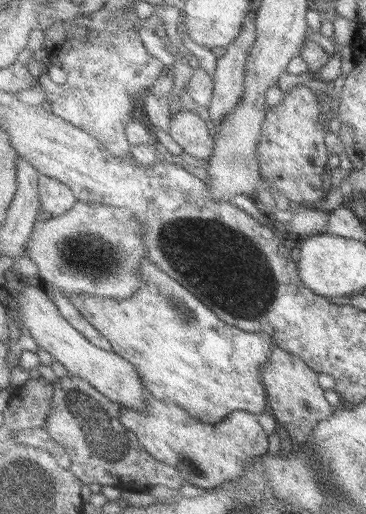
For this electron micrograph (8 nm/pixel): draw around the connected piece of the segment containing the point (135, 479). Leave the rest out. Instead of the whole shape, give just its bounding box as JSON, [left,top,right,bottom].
[45,374,185,494]

